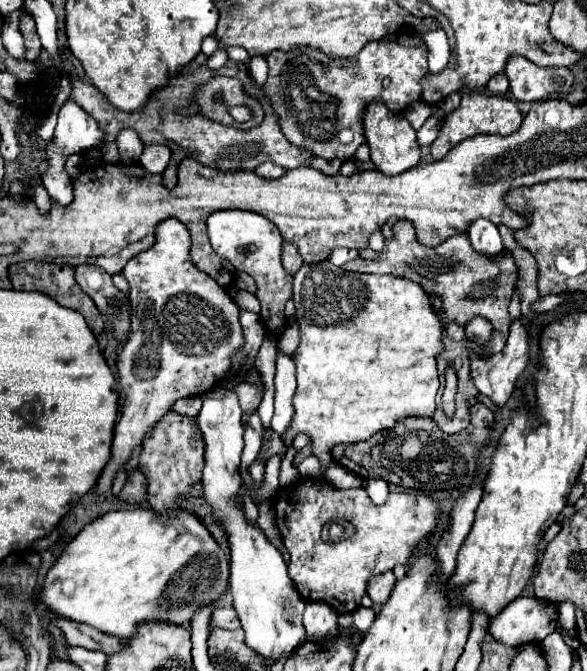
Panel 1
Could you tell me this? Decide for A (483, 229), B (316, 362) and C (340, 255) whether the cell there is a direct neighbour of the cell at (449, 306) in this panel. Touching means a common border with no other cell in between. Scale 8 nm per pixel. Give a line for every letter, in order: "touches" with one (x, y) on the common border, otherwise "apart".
A: touches (481, 253)
B: touches (389, 274)
C: touches (350, 260)

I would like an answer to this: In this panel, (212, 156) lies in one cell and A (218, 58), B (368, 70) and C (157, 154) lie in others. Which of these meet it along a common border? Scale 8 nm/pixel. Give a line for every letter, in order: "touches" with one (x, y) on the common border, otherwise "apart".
A: touches (207, 65)
B: touches (281, 130)
C: touches (163, 145)

